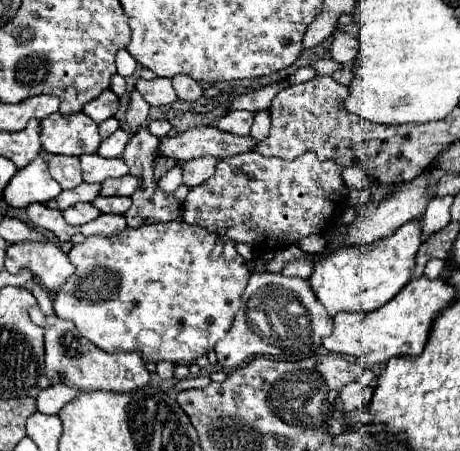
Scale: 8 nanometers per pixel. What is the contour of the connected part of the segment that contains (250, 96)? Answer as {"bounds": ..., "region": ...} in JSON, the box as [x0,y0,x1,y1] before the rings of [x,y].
{"bounds":[230,80,290,112],"region":[[[280,80],[280,82],[274,82],[274,84],[268,84],[264,88],[258,88],[254,92],[248,92],[244,96],[238,96],[230,102],[230,110],[250,110],[250,112],[258,112],[258,110],[266,110],[270,108],[270,102],[272,98],[282,90],[282,88],[288,88],[290,82],[286,80]]]}

